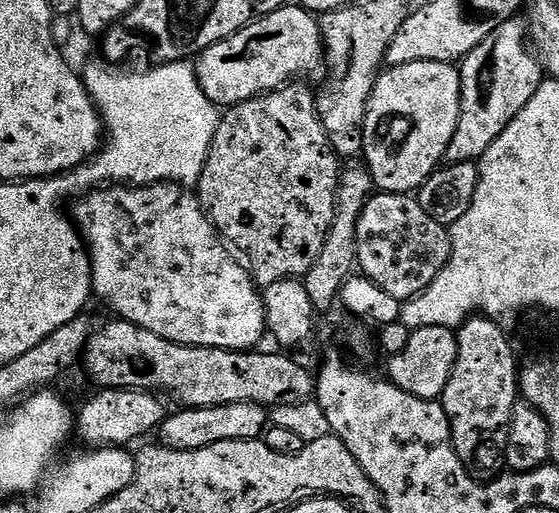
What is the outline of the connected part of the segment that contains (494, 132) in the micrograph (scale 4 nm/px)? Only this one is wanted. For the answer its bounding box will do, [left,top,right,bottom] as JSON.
[444,18,542,164]

